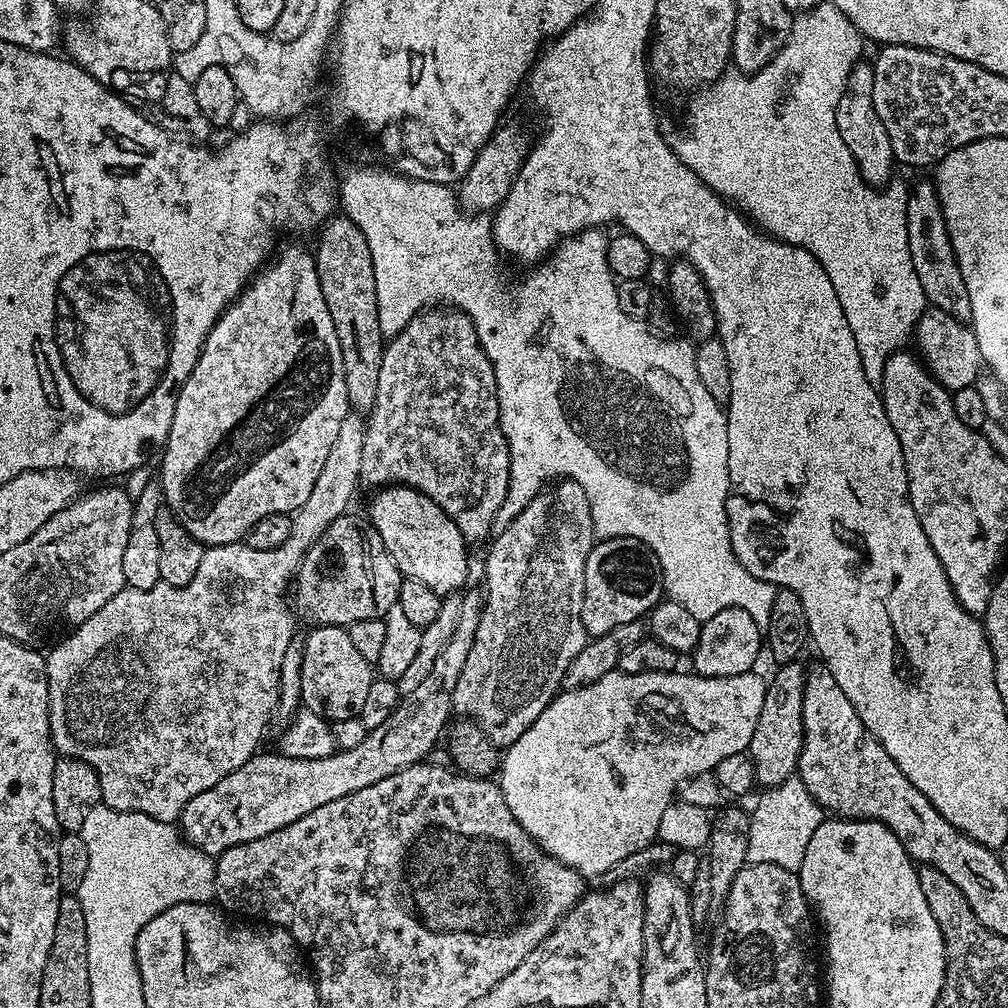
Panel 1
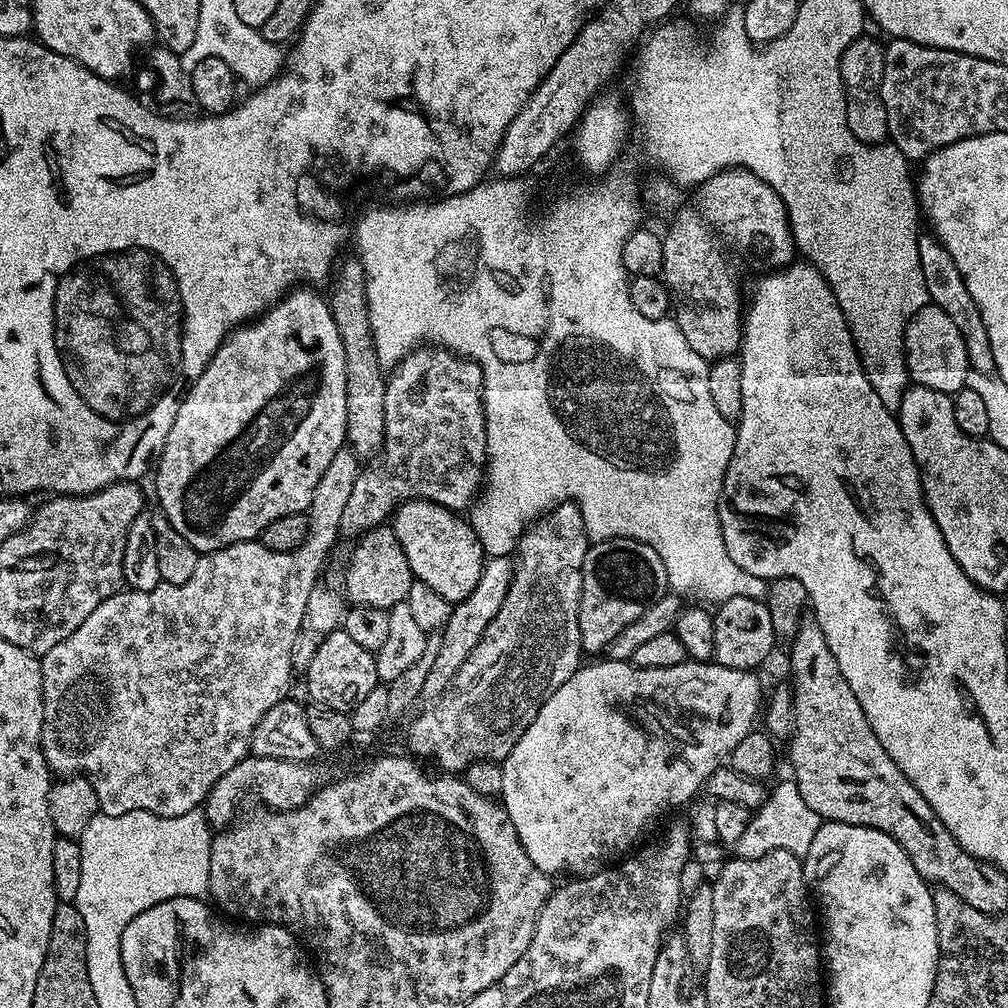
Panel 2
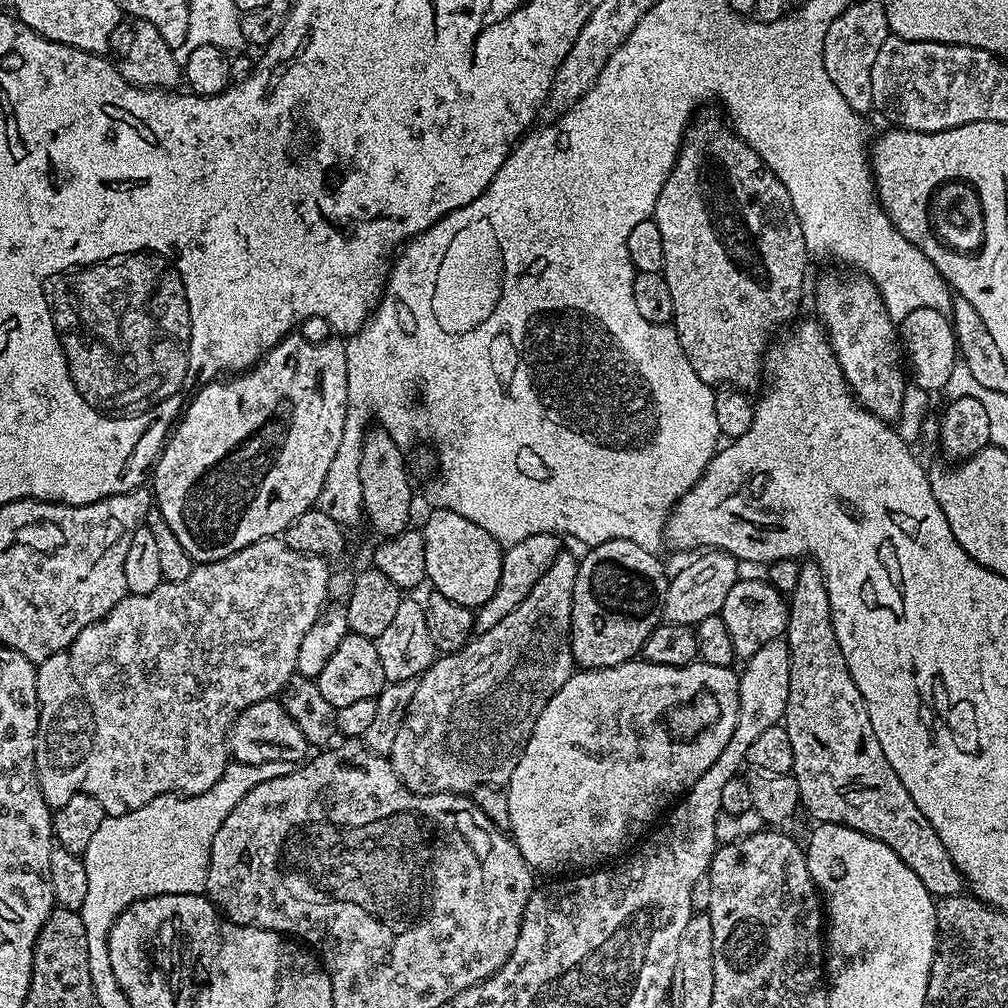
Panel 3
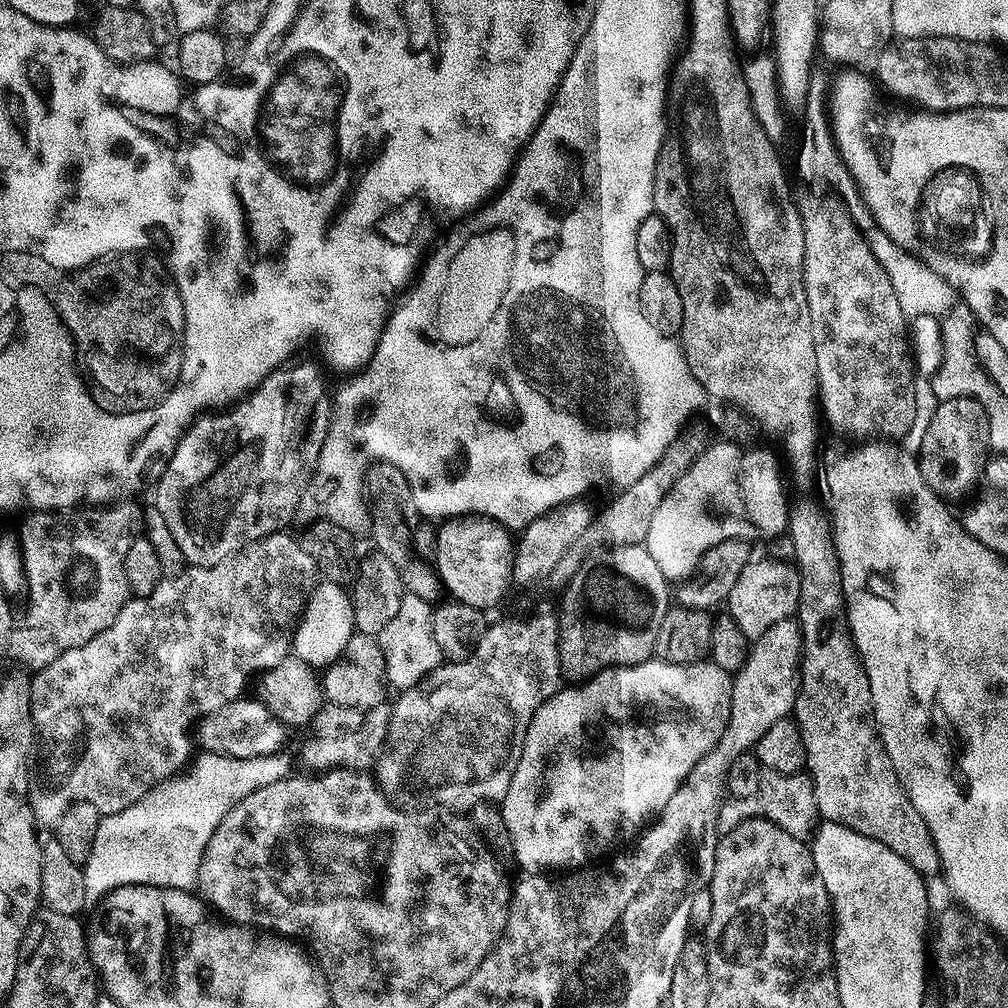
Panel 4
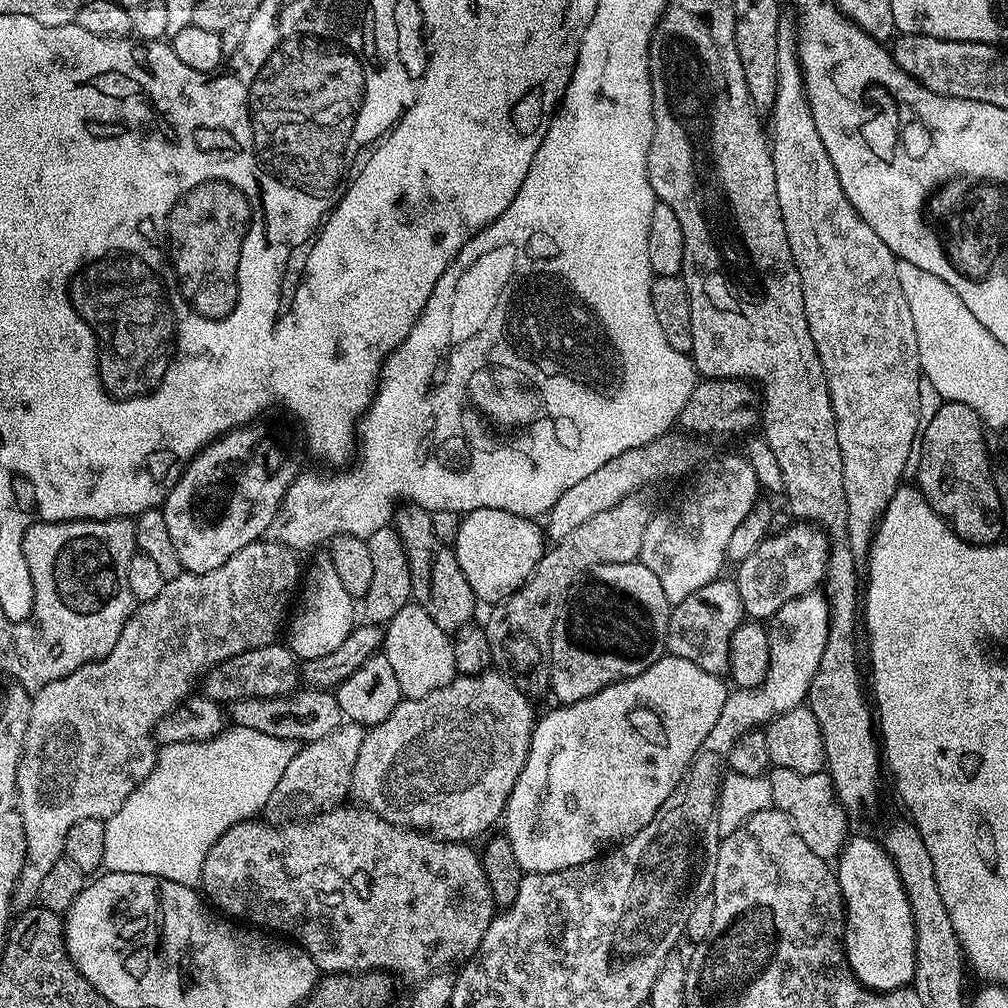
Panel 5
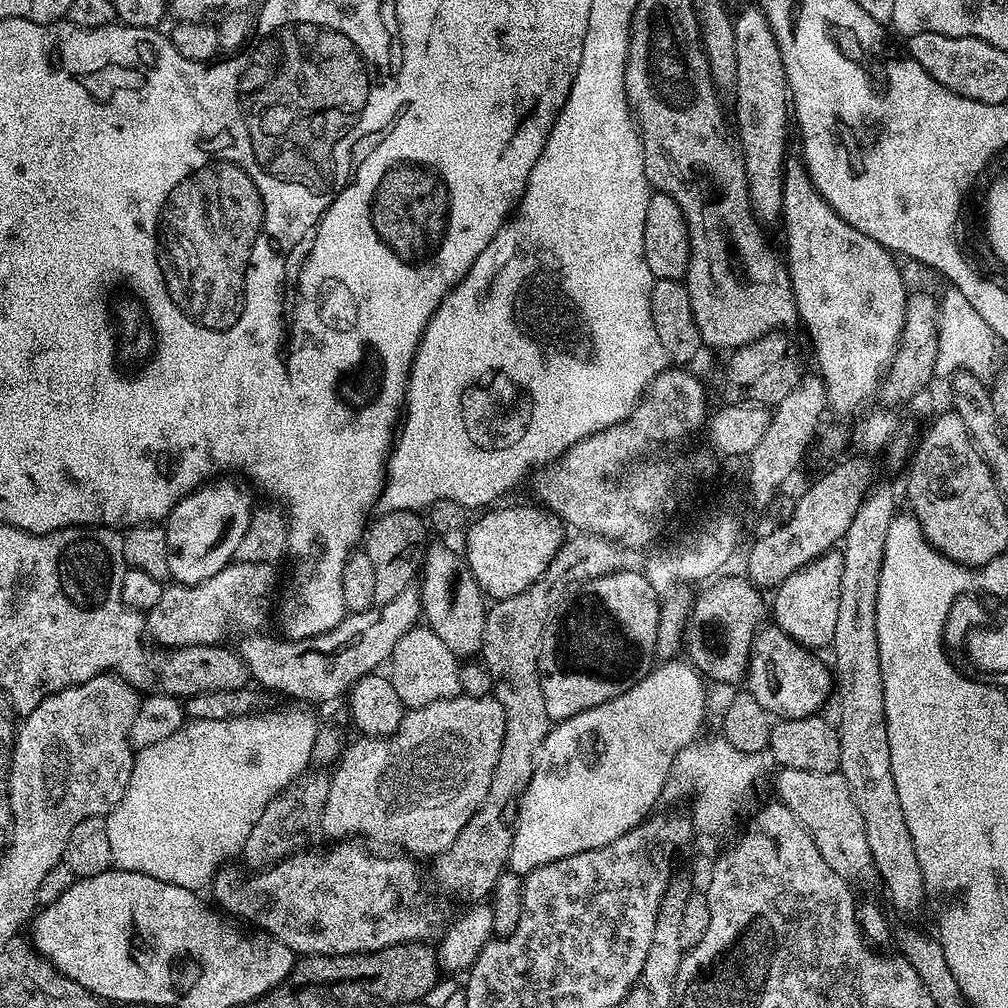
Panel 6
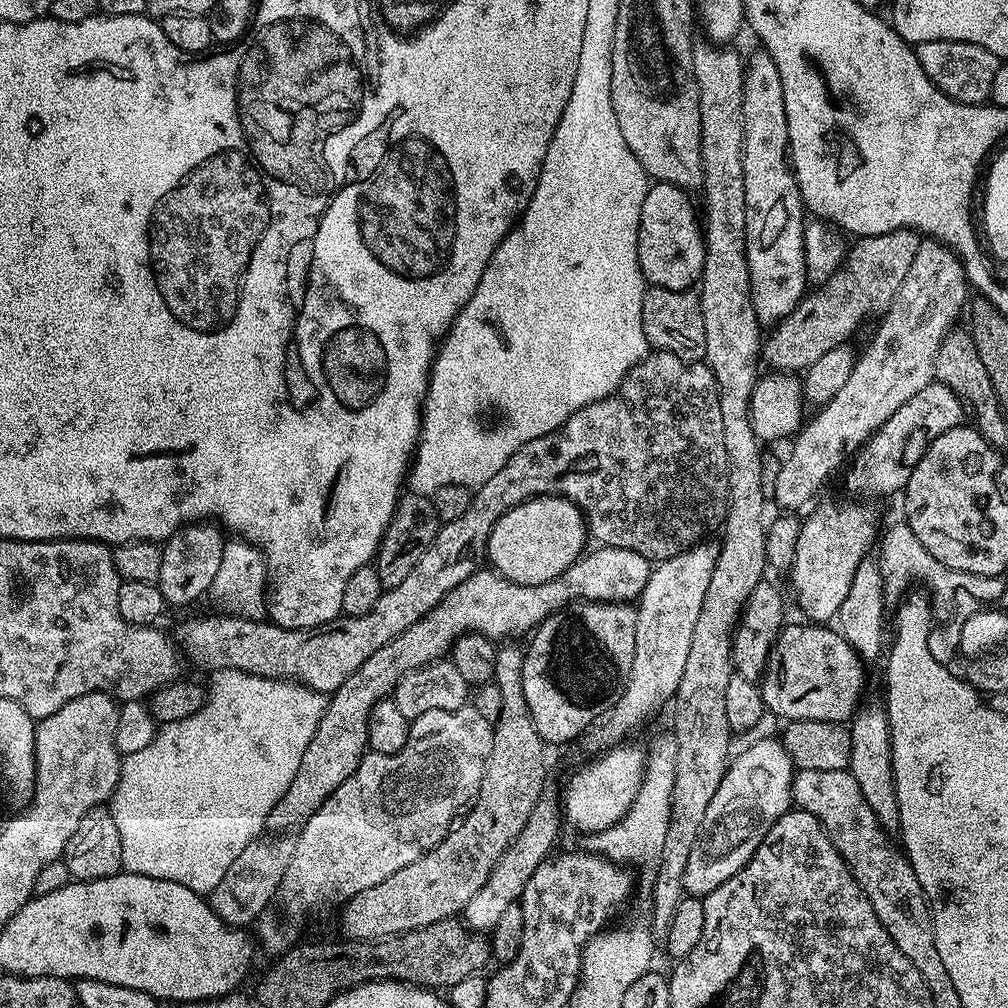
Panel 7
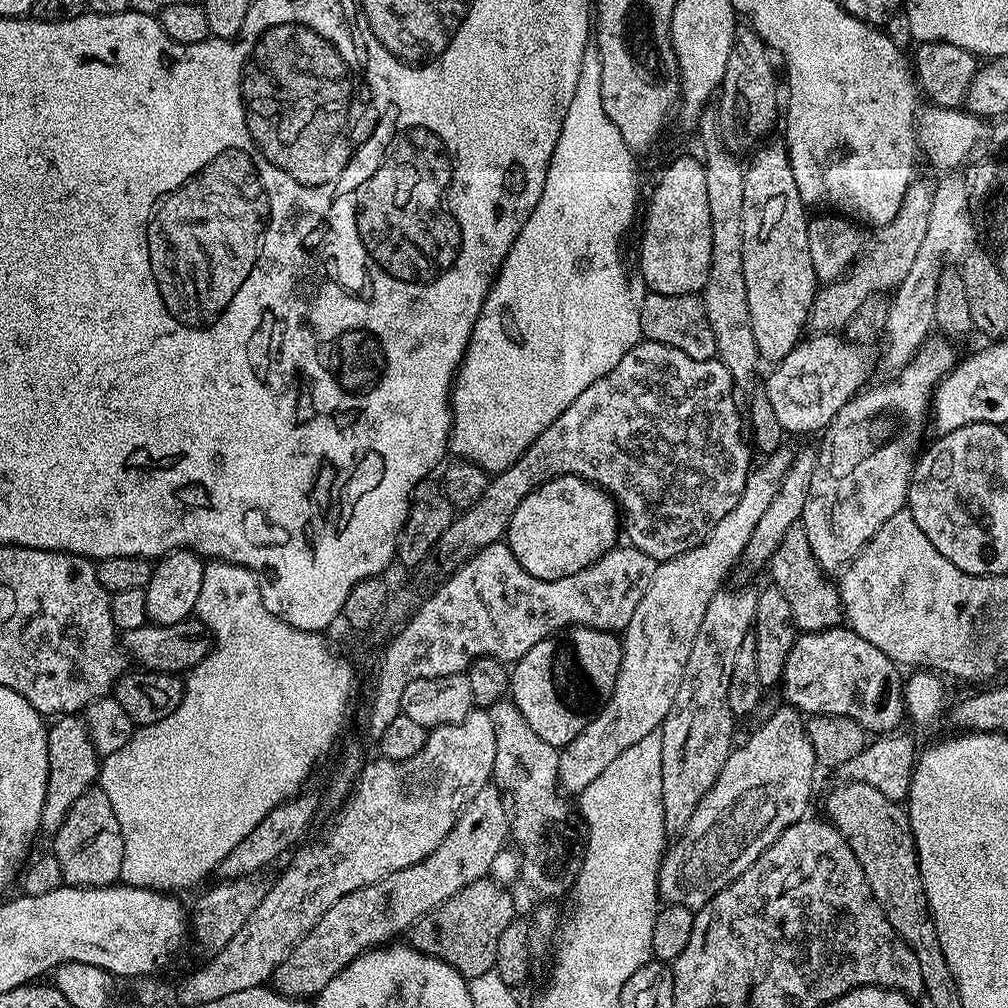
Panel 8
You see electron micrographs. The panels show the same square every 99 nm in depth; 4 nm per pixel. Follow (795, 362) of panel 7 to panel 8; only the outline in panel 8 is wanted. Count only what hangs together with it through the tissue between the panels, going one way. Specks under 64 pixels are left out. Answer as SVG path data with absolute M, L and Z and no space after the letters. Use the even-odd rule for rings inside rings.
M921 178L913 179L902 198L902 206L898 206L898 214L890 218L890 222L879 225L872 237L867 237L861 247L860 257L853 262L850 271L839 280L828 282L817 291L812 303L810 328L813 333L839 333L847 329L859 308L869 303L879 292L891 293L906 278L914 258L918 258L918 250L924 248L926 238L930 234L932 215L932 198L934 188Z

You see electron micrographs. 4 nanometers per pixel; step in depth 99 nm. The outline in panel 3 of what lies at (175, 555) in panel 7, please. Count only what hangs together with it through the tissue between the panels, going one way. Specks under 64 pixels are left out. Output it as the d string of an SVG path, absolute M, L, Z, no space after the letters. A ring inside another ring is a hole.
M289 334L283 340L264 353L251 369L231 378L217 378L211 384L205 384L191 397L190 403L183 409L174 431L169 435L160 459L154 465L150 476L150 488L154 493L155 507L162 514L166 526L174 530L174 538L182 542L182 550L190 554L196 564L209 564L215 560L224 560L230 554L242 550L259 540L279 537L294 522L294 518L309 511L319 501L320 491L326 482L330 462L338 454L342 442L342 430L346 426L348 409L348 353L345 345L336 340L324 340L321 344L311 344L304 336Z

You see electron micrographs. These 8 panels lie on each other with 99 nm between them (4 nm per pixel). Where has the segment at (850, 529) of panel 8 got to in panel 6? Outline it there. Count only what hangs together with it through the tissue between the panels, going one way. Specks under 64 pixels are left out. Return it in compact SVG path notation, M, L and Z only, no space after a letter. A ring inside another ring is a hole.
M833 550L817 556L802 566L790 578L774 589L770 600L770 616L775 627L782 629L794 642L809 650L827 649L834 638L834 625L838 622L838 598L842 594L843 555Z

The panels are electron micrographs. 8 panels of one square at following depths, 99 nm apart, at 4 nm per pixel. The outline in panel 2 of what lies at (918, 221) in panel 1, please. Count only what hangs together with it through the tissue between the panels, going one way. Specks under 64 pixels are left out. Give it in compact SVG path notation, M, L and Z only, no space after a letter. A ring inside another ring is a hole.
M920 234L917 235L916 241L918 242L918 262L922 266L922 278L926 282L929 301L944 310L951 321L958 326L962 341L966 344L969 369L980 372L984 376L993 375L996 371L996 363L994 352L990 350L990 338L986 334L986 326L982 322L982 314L974 298L970 298L970 290L966 290L966 282L958 266L954 266L954 258L950 258L950 254L944 249L940 236Z

